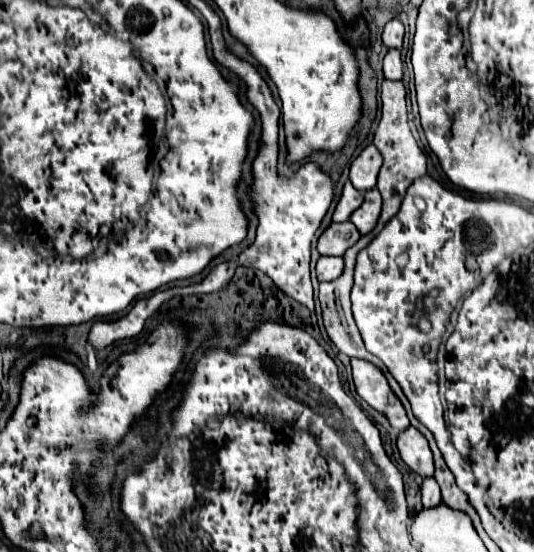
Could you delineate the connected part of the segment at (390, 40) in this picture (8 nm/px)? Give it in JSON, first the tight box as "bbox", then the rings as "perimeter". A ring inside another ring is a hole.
{"bbox":[383,18,405,48],"perimeter":[[[393,18],[393,20],[385,26],[385,30],[383,30],[383,44],[385,44],[387,48],[401,48],[401,44],[403,44],[403,34],[405,34],[403,24],[401,24],[397,18]]]}

